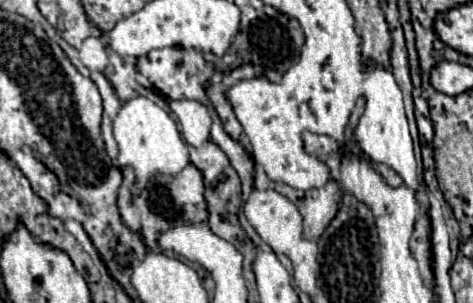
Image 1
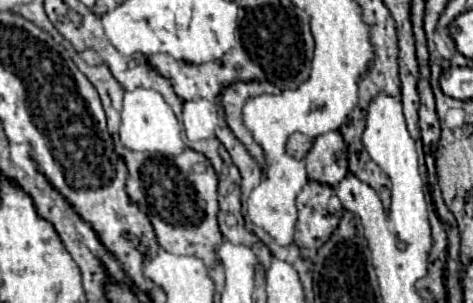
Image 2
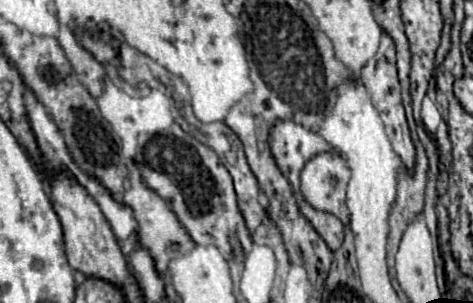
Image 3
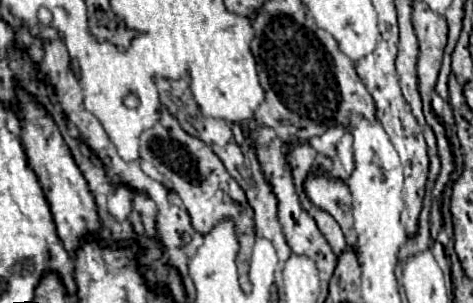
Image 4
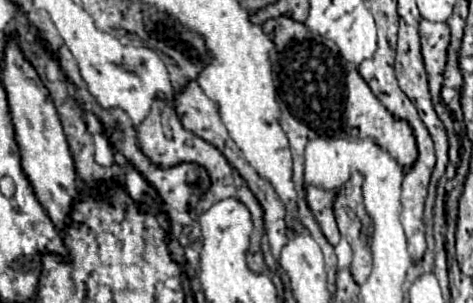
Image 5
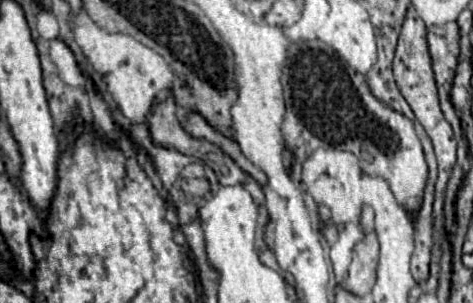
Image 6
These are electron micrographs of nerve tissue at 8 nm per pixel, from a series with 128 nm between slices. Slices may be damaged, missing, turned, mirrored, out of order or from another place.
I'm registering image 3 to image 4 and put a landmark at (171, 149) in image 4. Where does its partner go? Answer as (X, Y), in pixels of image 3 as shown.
(172, 150)

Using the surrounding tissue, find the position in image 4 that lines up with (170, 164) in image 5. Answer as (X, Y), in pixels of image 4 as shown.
(169, 166)

